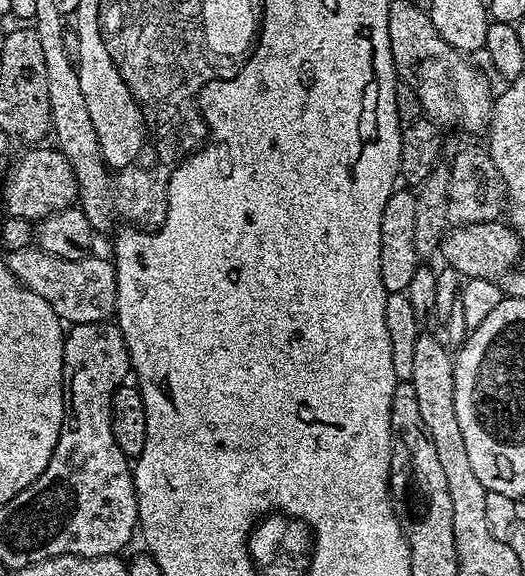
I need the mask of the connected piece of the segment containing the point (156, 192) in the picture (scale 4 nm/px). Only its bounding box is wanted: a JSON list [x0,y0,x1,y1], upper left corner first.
[40,34,169,234]

